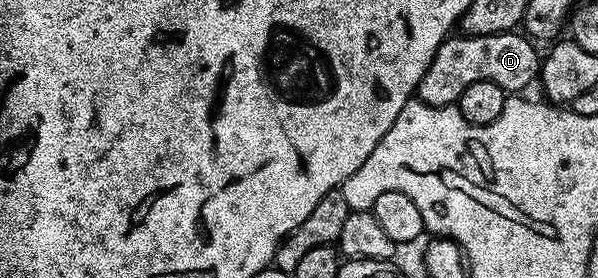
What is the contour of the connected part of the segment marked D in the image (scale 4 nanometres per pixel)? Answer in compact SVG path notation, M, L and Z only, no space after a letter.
M512 30L492 36L457 36L444 40L433 62L429 62L429 70L425 70L417 89L418 99L423 103L434 108L454 105L465 86L473 86L473 82L497 82L497 86L504 88L508 94L522 93L522 88L536 83L541 56L535 53L536 45L526 35Z

